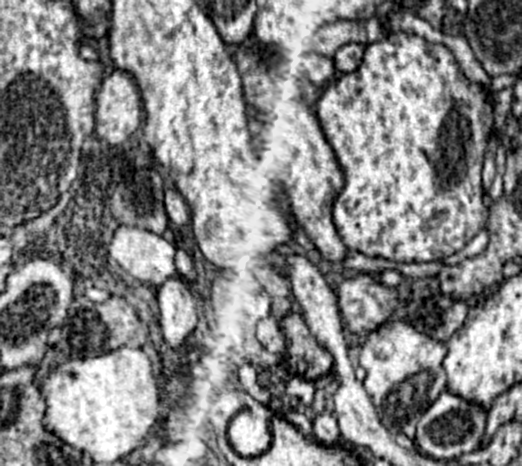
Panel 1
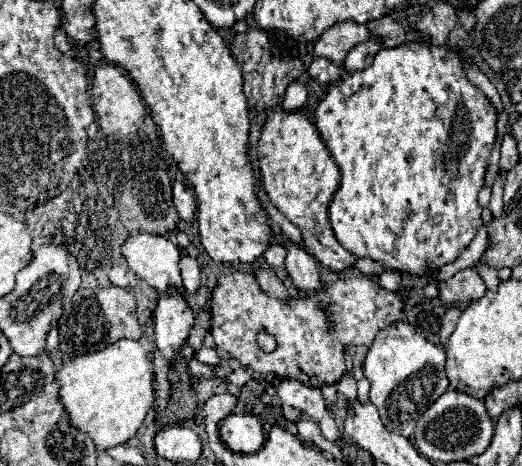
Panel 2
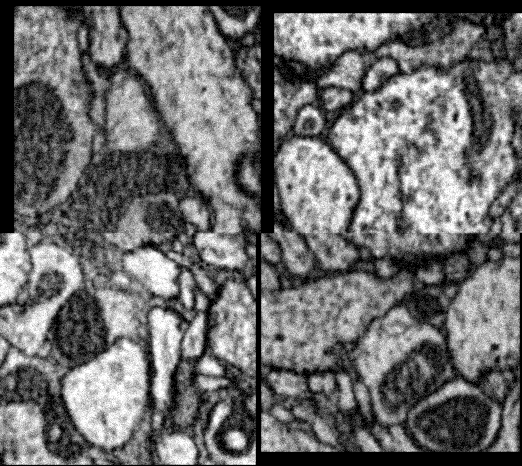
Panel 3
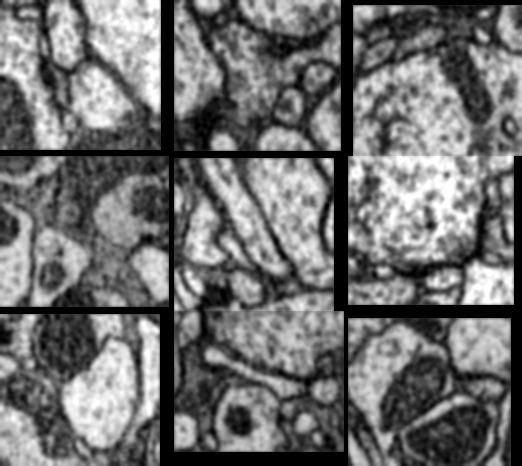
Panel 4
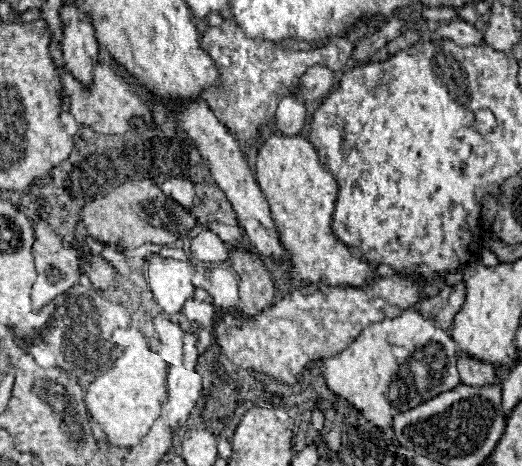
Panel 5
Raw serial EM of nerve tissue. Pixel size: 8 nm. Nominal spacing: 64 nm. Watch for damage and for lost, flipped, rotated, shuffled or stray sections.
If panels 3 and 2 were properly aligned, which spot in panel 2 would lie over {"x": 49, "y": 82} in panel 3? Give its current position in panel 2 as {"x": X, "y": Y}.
{"x": 27, "y": 74}

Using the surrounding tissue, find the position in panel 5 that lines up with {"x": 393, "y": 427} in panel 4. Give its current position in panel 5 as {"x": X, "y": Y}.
{"x": 392, "y": 420}

